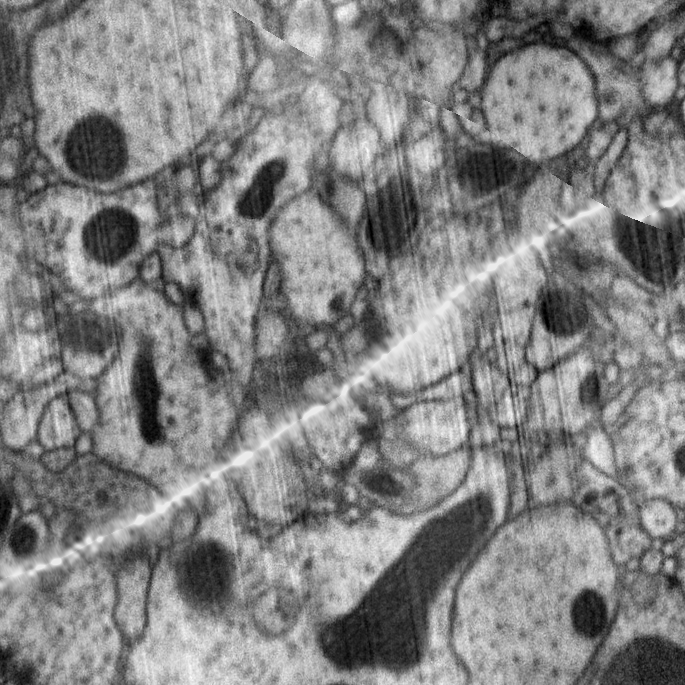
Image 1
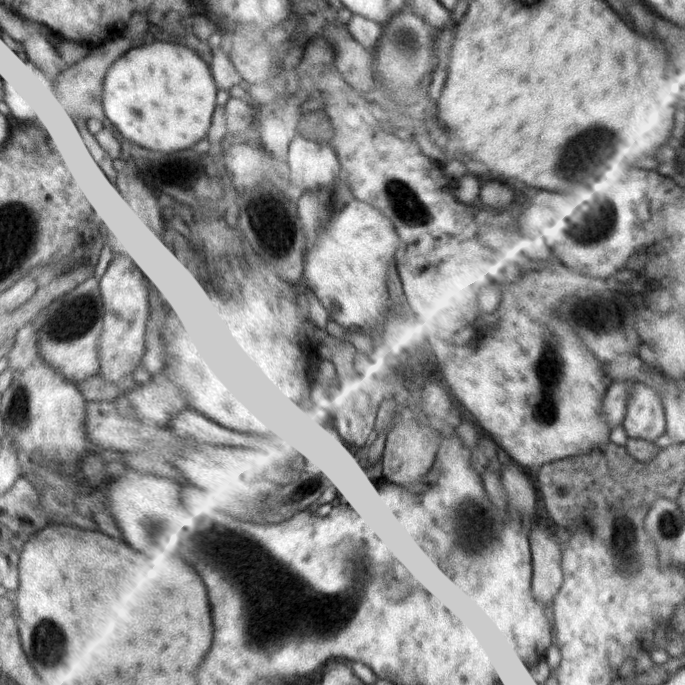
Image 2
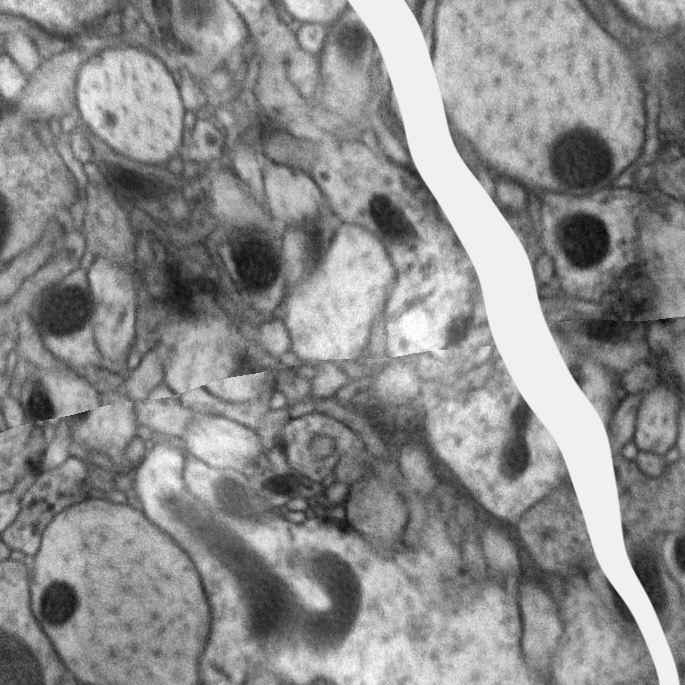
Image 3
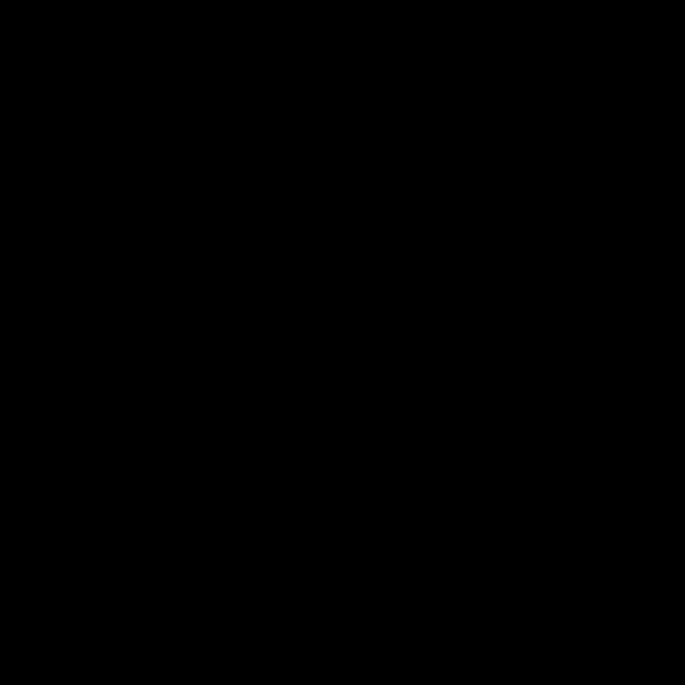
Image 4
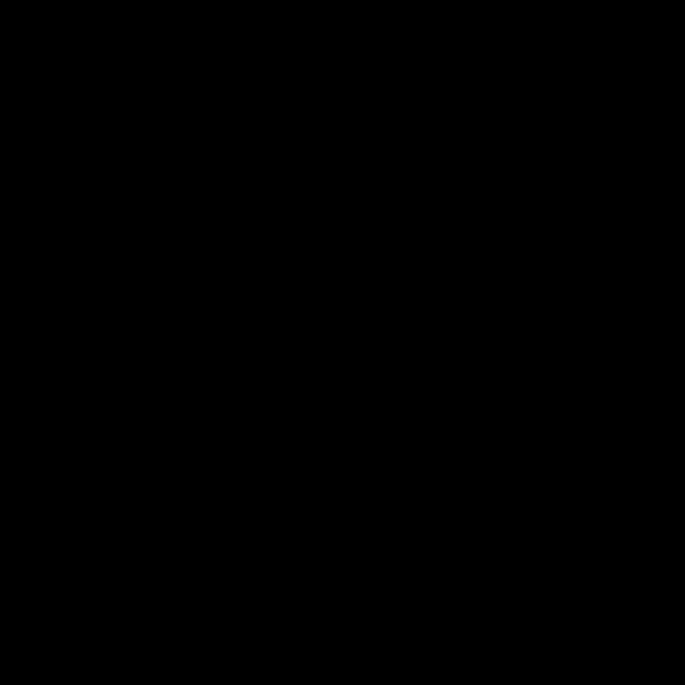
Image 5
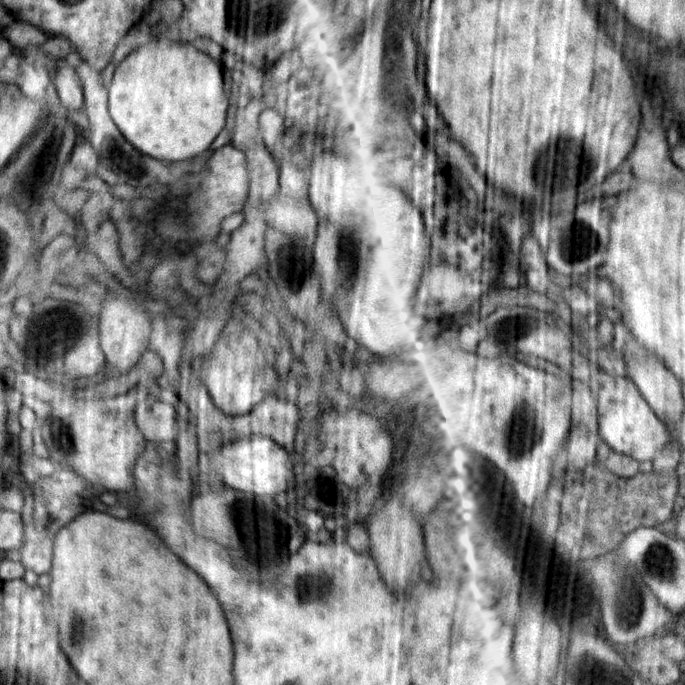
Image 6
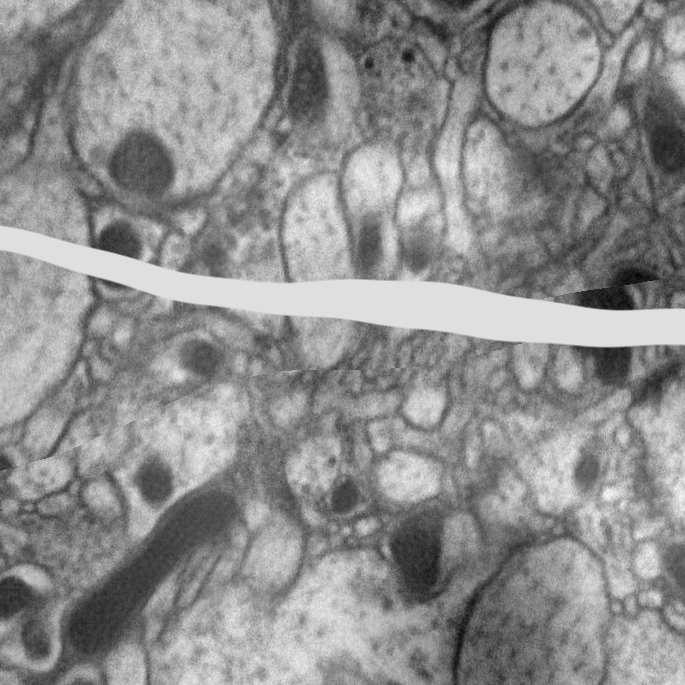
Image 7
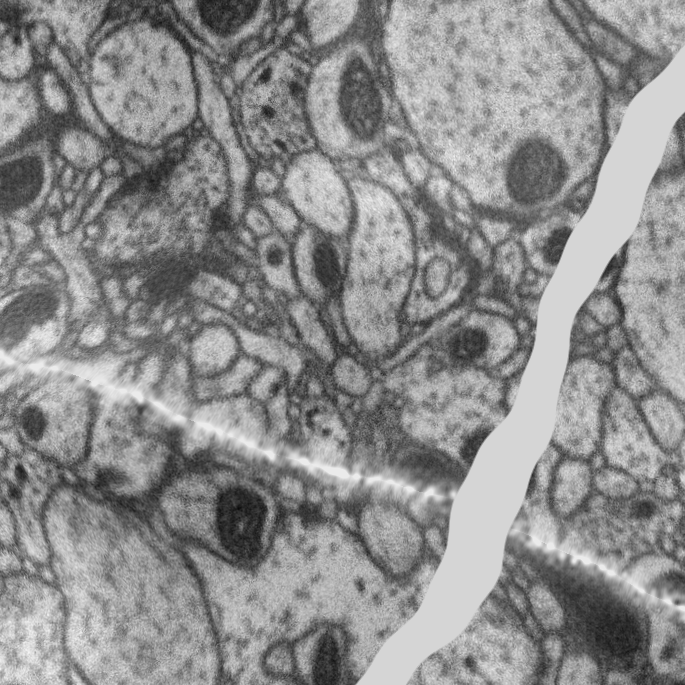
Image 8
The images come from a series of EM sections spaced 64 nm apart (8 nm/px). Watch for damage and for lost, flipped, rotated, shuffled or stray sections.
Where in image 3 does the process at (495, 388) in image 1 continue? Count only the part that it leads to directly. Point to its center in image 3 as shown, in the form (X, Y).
(149, 375)

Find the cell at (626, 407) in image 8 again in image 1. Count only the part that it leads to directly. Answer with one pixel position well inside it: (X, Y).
(57, 429)

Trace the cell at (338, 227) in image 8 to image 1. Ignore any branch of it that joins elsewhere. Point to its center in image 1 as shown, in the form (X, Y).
(352, 149)

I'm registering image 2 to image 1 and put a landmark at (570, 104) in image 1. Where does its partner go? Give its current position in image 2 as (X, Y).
(130, 102)

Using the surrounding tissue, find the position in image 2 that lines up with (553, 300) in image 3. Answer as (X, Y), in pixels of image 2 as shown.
(552, 275)

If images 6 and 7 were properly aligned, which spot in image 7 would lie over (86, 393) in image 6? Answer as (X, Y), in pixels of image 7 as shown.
(562, 411)

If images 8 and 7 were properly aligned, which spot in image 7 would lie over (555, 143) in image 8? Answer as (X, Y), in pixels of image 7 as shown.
(122, 139)

